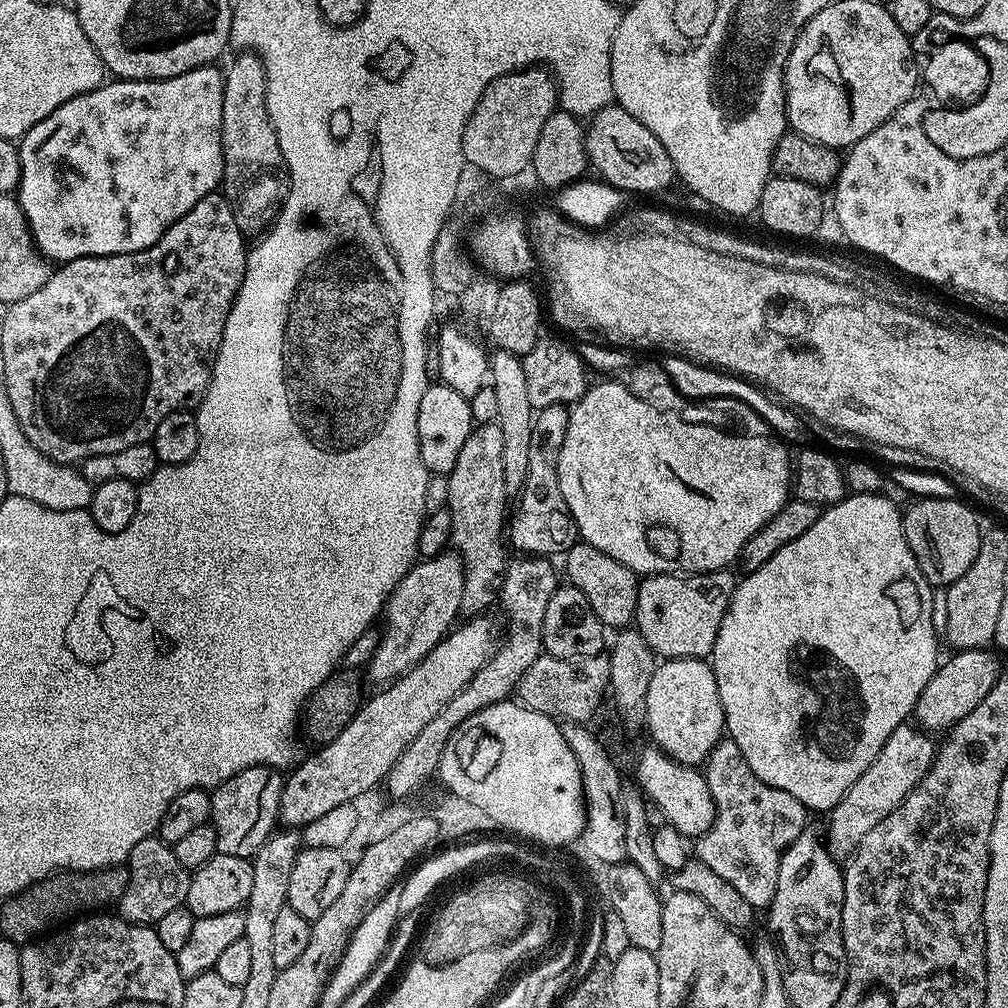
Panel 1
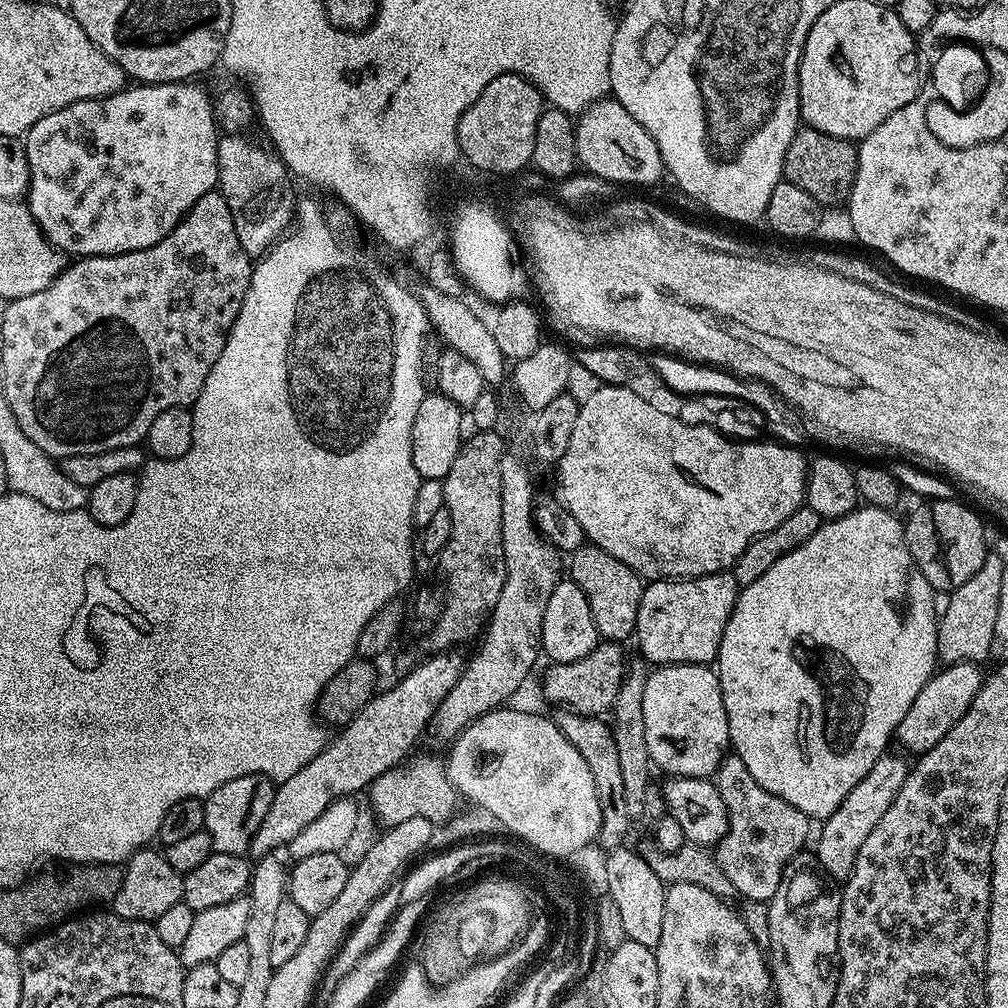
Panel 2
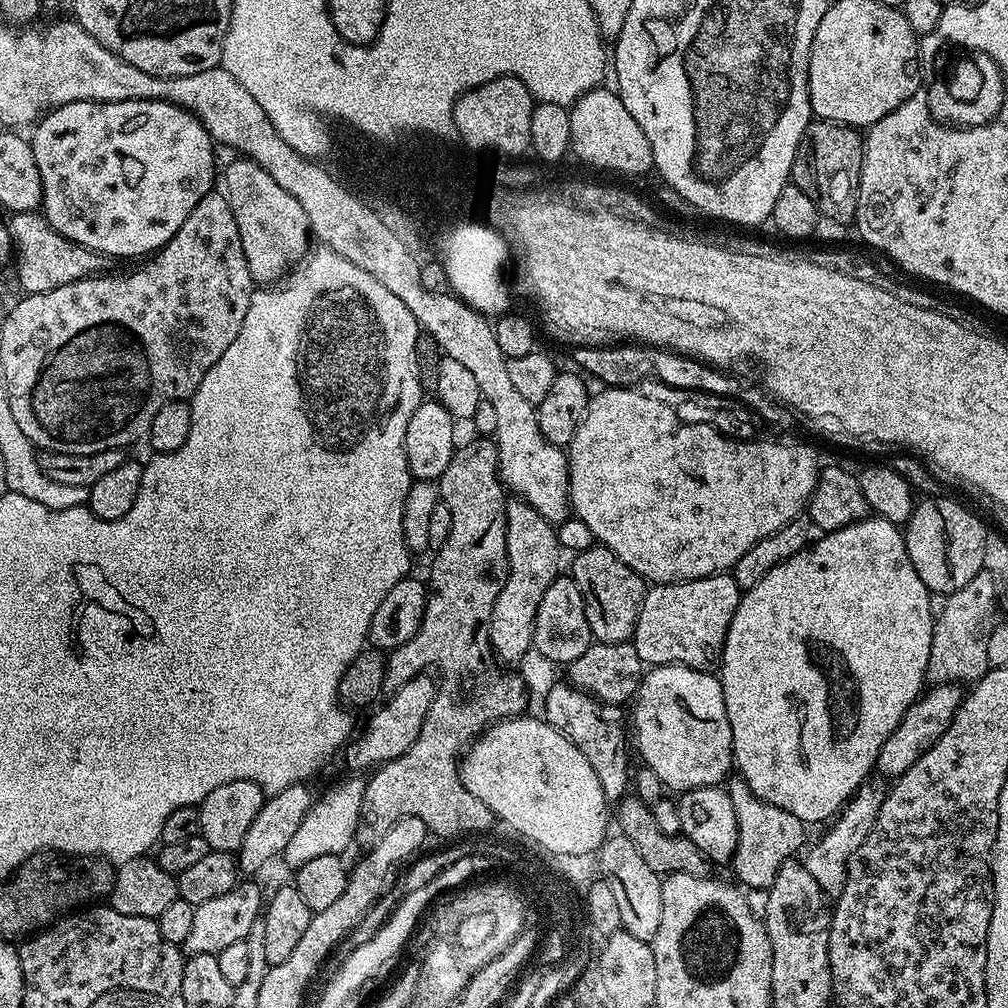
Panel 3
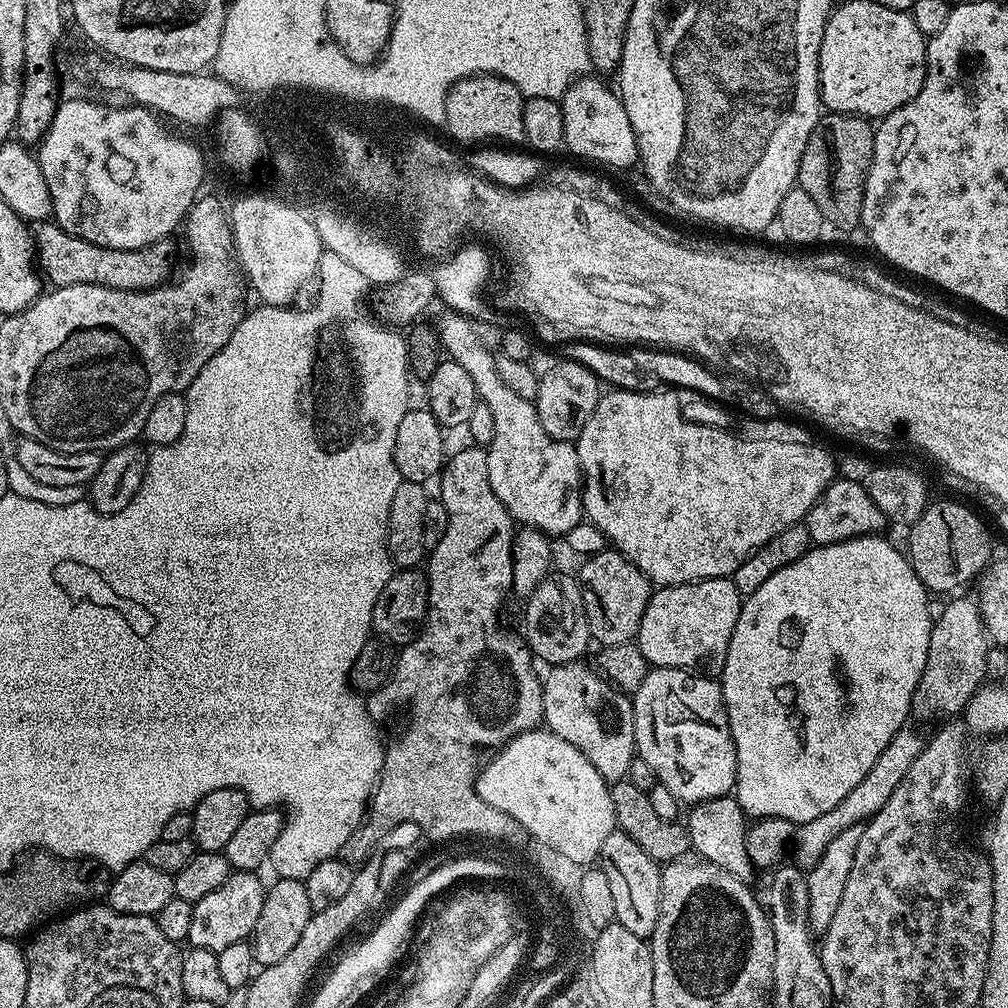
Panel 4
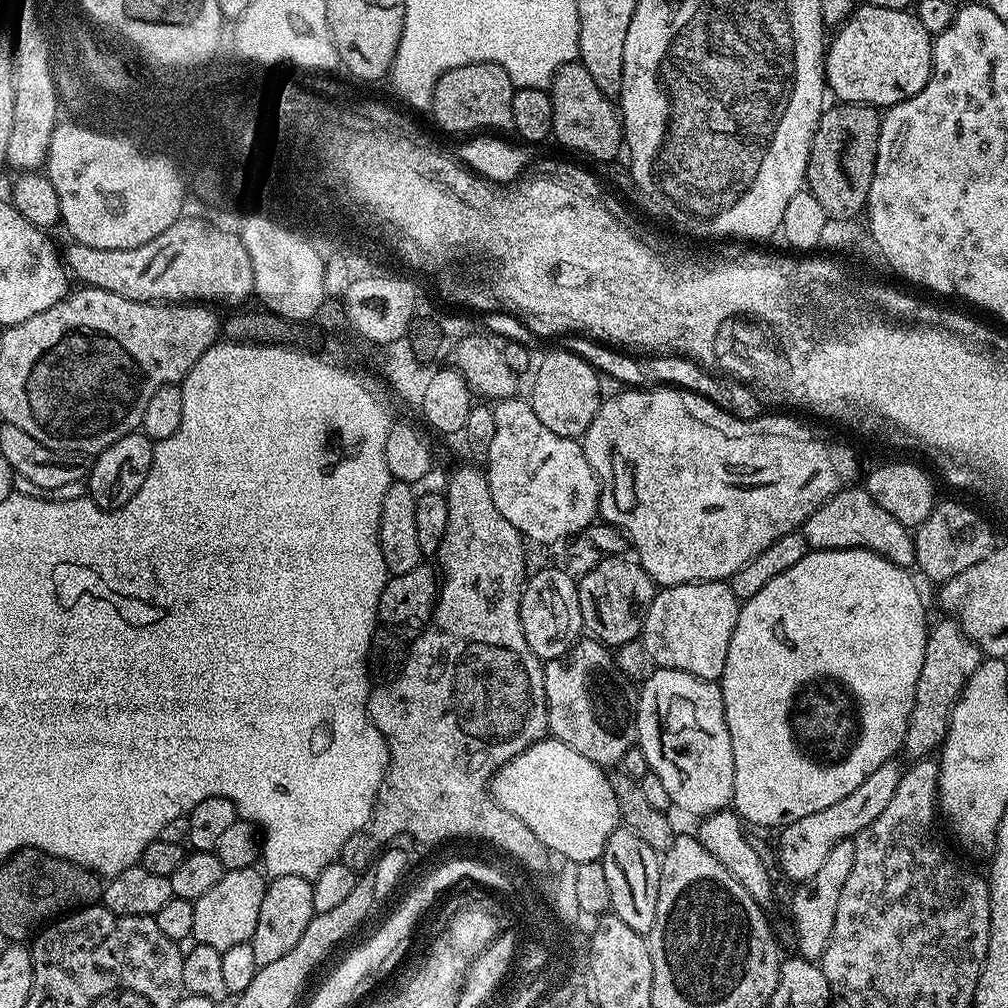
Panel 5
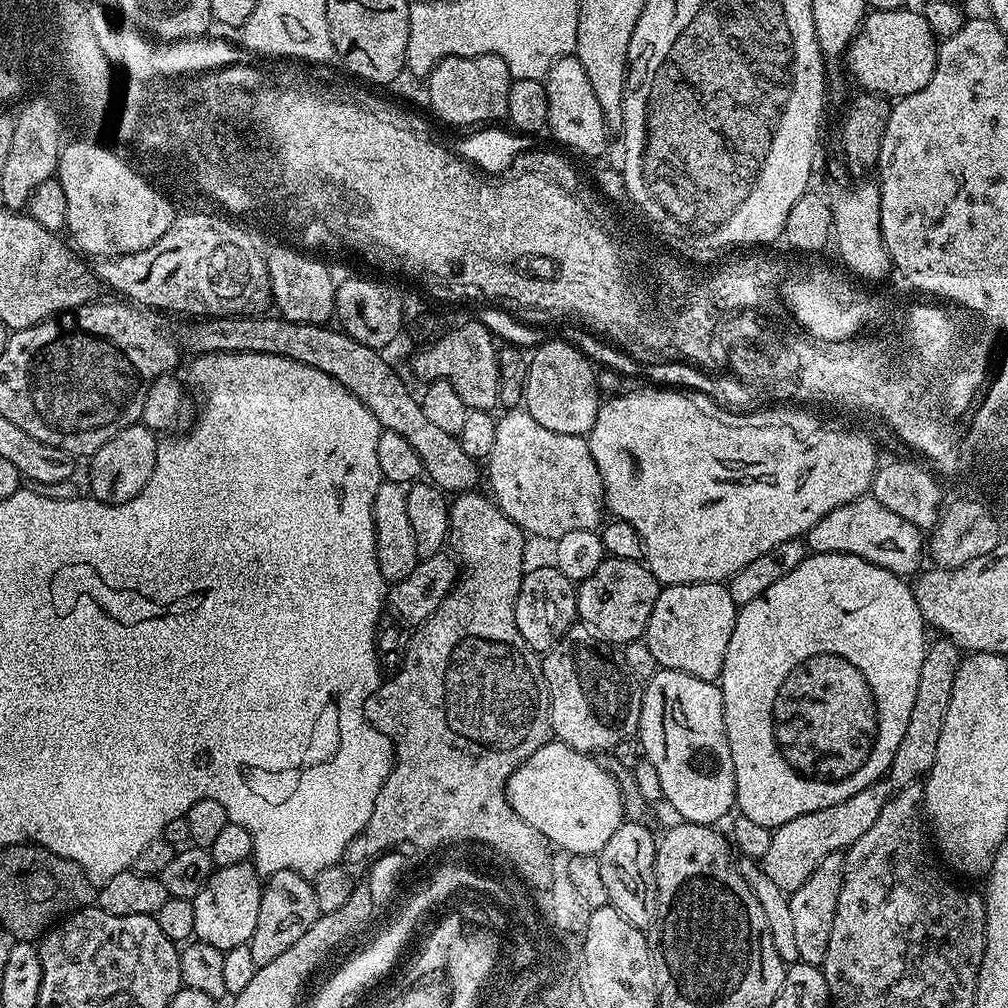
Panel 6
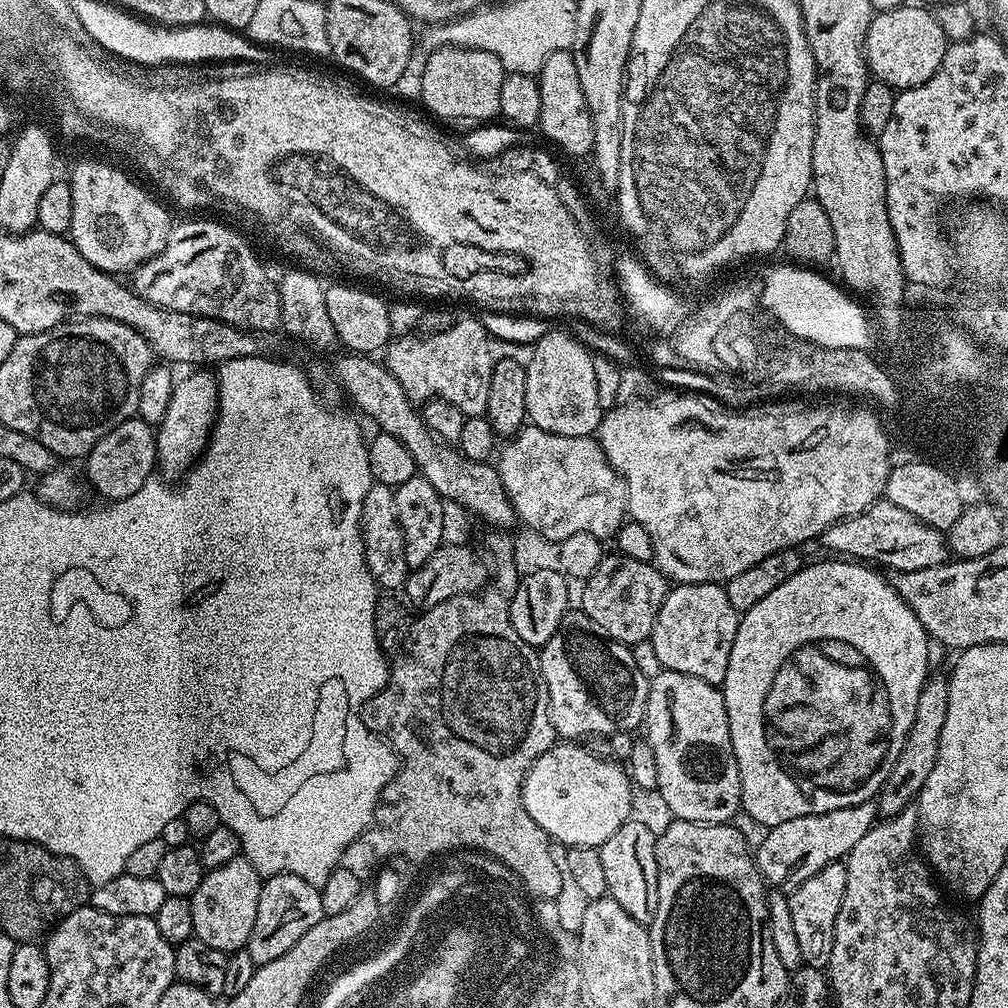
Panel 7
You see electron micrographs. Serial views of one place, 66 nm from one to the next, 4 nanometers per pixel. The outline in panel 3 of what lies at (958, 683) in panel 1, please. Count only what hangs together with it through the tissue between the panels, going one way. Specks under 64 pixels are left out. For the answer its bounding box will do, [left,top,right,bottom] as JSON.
[875,684,961,778]

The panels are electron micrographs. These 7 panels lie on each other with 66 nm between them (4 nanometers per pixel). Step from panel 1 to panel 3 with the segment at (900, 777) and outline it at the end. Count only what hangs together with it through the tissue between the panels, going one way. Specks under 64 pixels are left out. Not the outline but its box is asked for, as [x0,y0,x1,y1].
[802,783,885,898]

